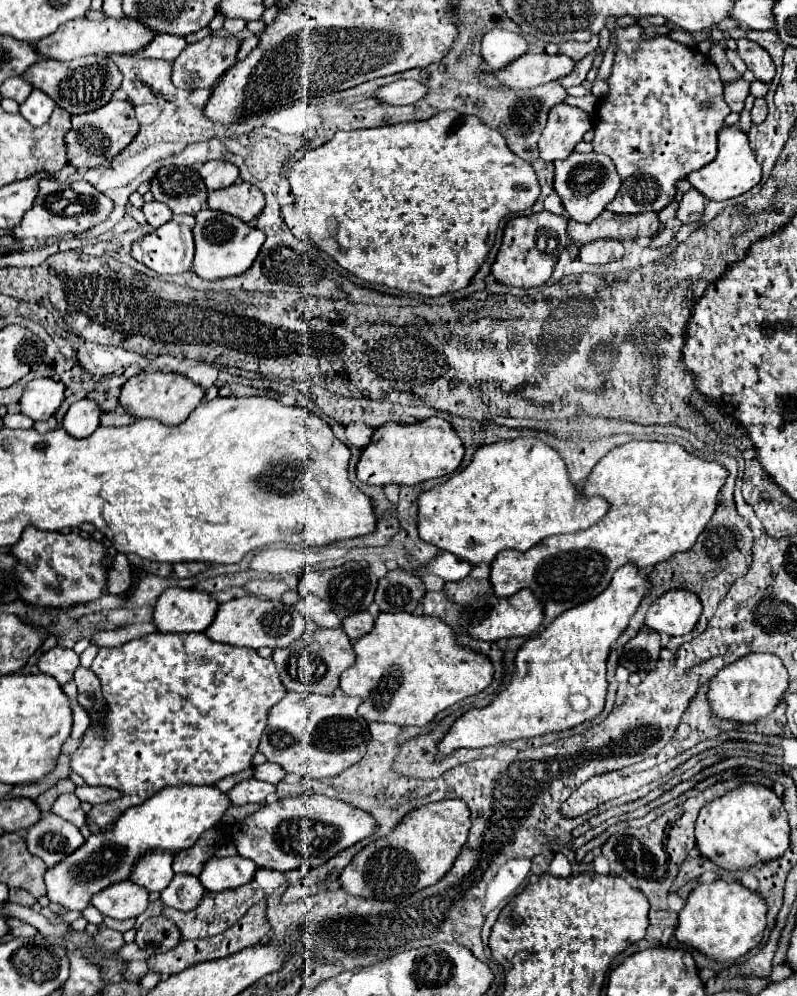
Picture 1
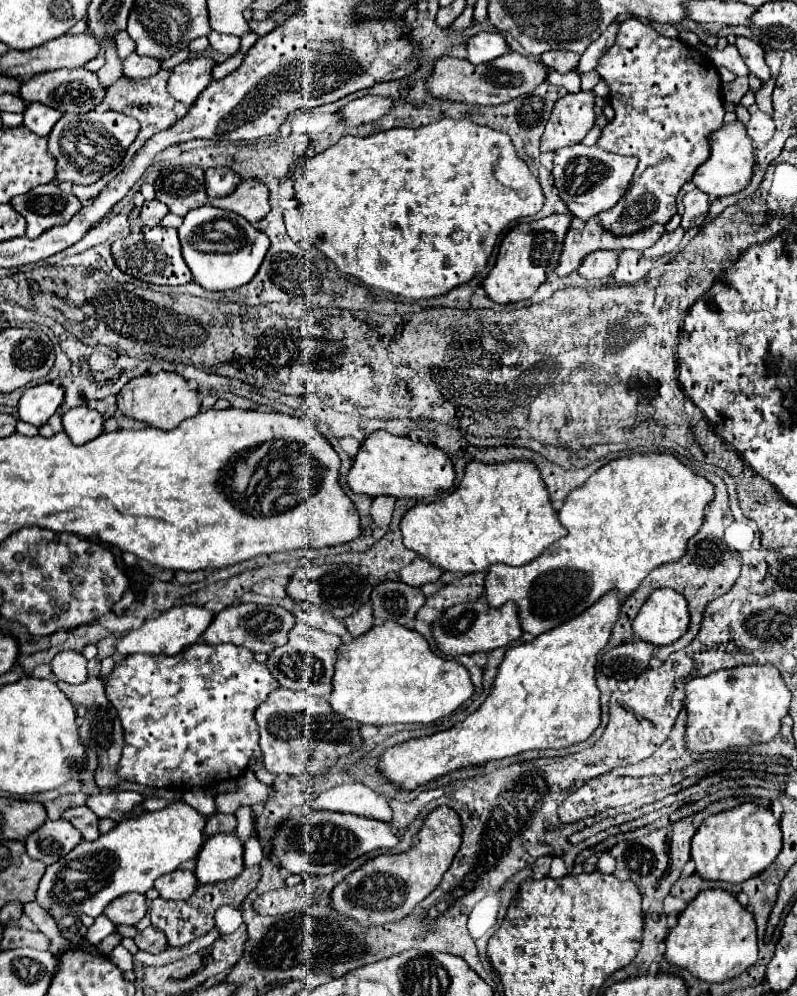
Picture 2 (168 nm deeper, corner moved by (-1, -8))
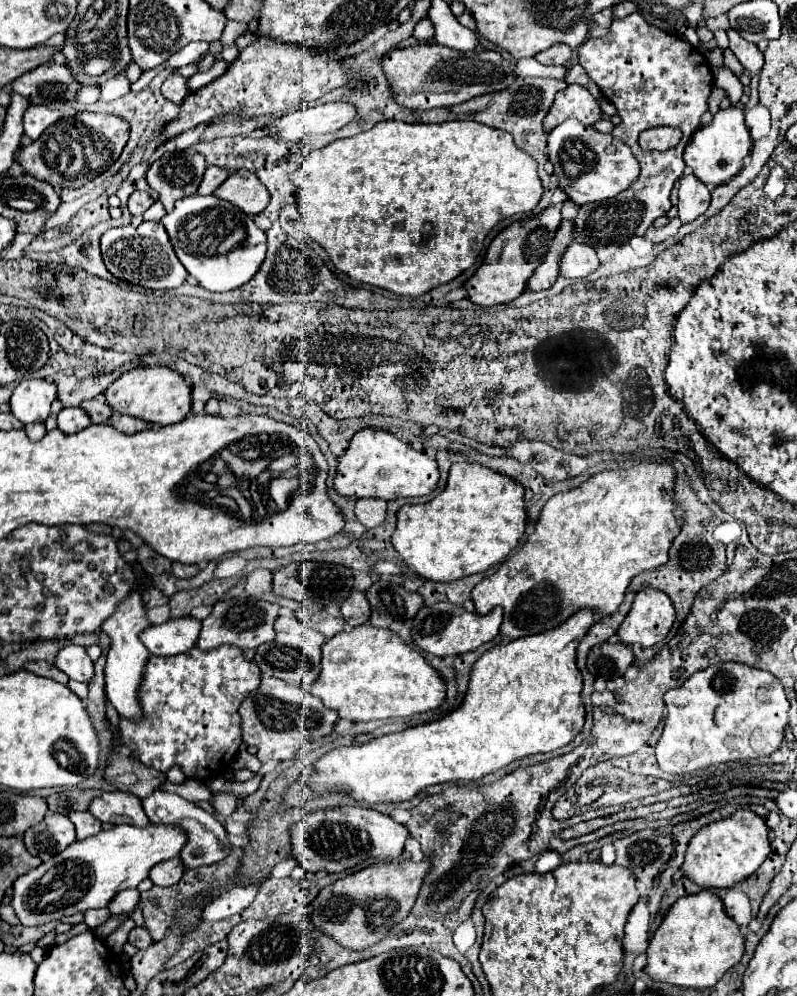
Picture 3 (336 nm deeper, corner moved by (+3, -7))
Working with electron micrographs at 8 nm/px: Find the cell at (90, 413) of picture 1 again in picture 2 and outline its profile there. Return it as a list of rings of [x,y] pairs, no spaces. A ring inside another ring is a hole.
[[[78,406],[62,416],[62,424],[64,432],[74,444],[86,444],[102,432],[104,418],[100,416],[98,410],[92,410],[88,406]]]

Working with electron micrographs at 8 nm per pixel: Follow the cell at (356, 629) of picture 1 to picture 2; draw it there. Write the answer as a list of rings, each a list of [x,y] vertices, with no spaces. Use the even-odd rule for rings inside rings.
[[[364,604],[358,612],[354,612],[350,618],[344,620],[348,632],[352,634],[352,638],[362,636],[364,632],[368,632],[374,626],[374,618],[372,618],[372,606]]]

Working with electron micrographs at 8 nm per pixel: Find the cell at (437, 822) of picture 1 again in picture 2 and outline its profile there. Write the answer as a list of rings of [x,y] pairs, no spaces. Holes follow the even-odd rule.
[[[440,806],[432,810],[422,822],[422,828],[418,830],[418,844],[414,842],[410,850],[400,854],[380,854],[368,860],[358,870],[350,872],[332,890],[332,906],[336,908],[336,912],[358,920],[362,926],[380,926],[400,920],[408,916],[418,902],[422,902],[436,890],[442,876],[448,872],[460,844],[460,816],[452,808]]]

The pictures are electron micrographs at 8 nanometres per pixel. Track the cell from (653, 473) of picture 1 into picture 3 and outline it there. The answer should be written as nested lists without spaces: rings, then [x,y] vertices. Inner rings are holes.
[[[638,463],[630,469],[596,473],[580,487],[548,499],[526,543],[516,549],[494,575],[474,587],[472,601],[476,613],[486,615],[492,607],[500,605],[504,609],[500,627],[500,635],[504,639],[520,639],[542,633],[564,623],[580,609],[592,609],[602,617],[616,613],[632,577],[642,571],[662,567],[668,559],[672,539],[680,533],[680,525],[674,517],[676,503],[672,499],[674,473],[676,471],[670,463]]]

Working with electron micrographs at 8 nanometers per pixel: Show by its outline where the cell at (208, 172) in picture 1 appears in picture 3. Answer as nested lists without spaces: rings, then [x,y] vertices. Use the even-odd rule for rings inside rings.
[[[208,167],[206,173],[204,173],[204,179],[202,179],[200,187],[198,187],[198,193],[200,193],[200,195],[212,195],[214,189],[216,189],[220,183],[224,183],[224,179],[226,179],[228,175],[230,175],[230,173],[228,173],[226,169],[222,169],[222,167]]]

